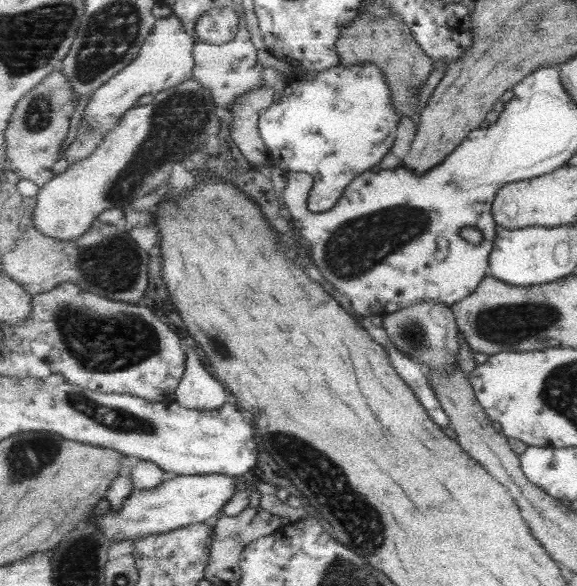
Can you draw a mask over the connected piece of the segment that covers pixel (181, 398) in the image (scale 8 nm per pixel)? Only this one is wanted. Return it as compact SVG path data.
M186 348L188 353L187 372L178 385L177 401L186 408L194 410L220 409L229 402L227 385L216 380L200 362L198 354L192 348Z

